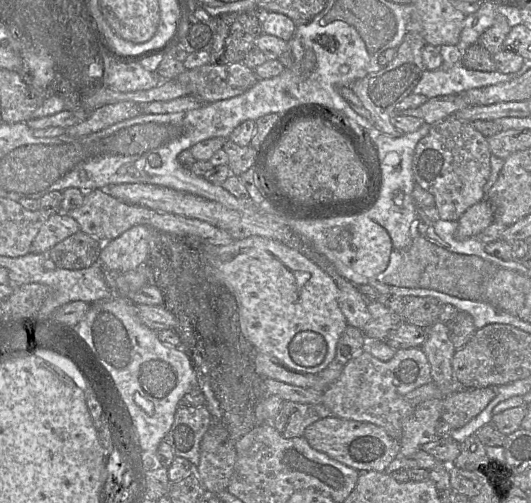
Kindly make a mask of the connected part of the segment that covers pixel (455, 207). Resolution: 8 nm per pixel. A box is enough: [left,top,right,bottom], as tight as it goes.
[414,117,491,221]

